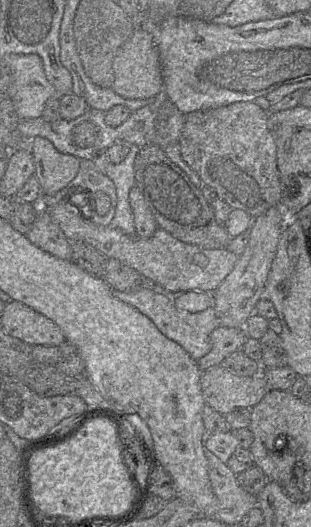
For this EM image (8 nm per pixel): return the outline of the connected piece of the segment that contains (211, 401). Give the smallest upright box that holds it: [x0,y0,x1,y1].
[200,365,269,415]

